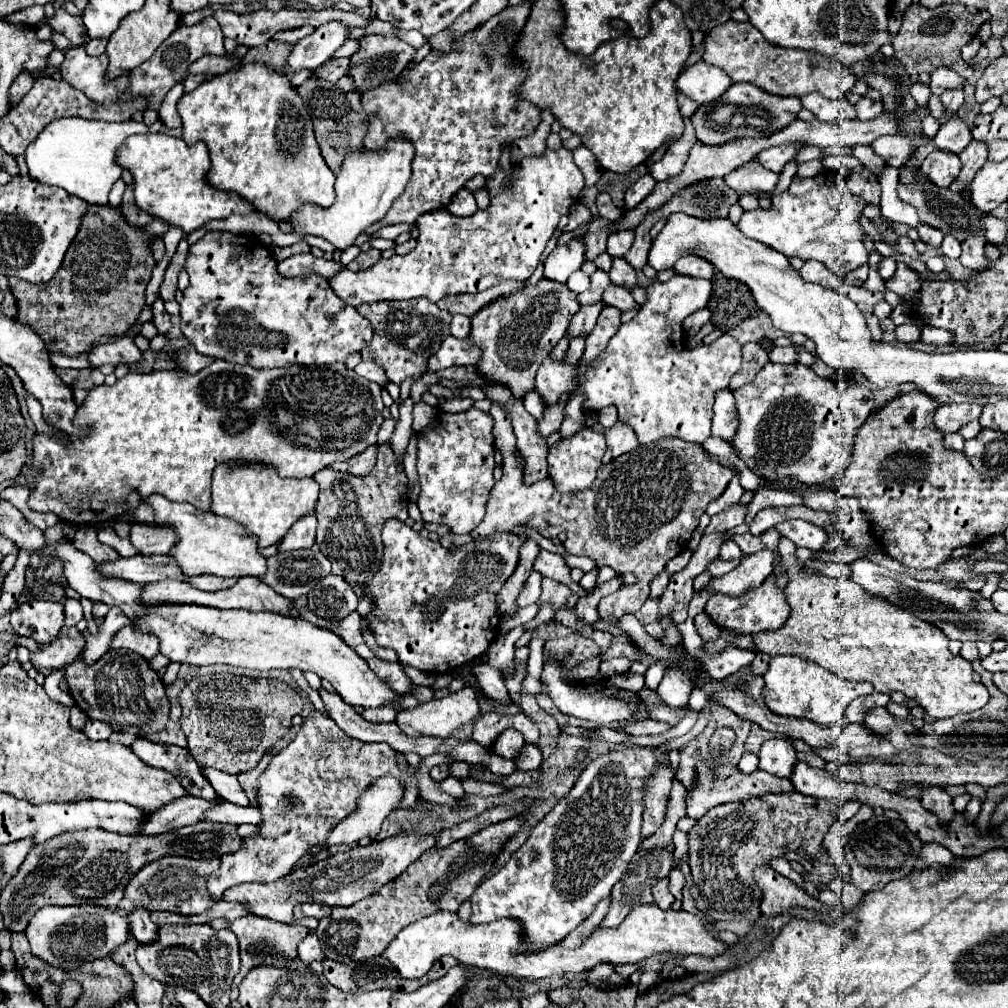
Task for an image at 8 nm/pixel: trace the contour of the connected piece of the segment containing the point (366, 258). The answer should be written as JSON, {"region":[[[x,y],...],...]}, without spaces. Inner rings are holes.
{"region":[[[369,249],[367,253],[359,253],[359,255],[347,265],[347,269],[351,269],[351,271],[363,271],[363,269],[369,269],[371,265],[375,265],[379,259],[381,259],[381,251]]]}

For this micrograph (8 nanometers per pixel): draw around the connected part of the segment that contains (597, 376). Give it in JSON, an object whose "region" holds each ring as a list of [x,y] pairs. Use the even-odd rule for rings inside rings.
{"region":[[[673,277],[667,283],[653,281],[647,289],[649,301],[637,311],[637,315],[621,325],[621,329],[611,337],[607,349],[593,361],[593,367],[585,369],[585,377],[579,377],[579,367],[565,365],[561,361],[545,359],[537,371],[537,391],[543,397],[545,405],[553,405],[559,401],[565,391],[583,391],[587,395],[585,411],[599,411],[601,407],[615,405],[619,421],[627,423],[635,435],[639,445],[649,445],[663,437],[677,437],[689,443],[703,443],[711,435],[711,417],[713,417],[713,397],[715,391],[729,385],[729,379],[741,367],[741,345],[737,341],[725,343],[725,353],[689,353],[683,343],[683,319],[699,309],[703,309],[712,293],[710,280],[693,277]]]}

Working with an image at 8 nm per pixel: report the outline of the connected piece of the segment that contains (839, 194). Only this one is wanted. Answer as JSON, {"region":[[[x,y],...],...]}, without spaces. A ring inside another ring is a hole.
{"region":[[[825,169],[815,177],[793,181],[787,191],[773,195],[769,209],[745,211],[737,227],[745,237],[759,239],[785,257],[799,257],[803,261],[815,259],[839,277],[845,277],[849,271],[869,261],[869,253],[863,245],[865,231],[859,225],[863,209],[863,197],[847,189],[845,177]]]}

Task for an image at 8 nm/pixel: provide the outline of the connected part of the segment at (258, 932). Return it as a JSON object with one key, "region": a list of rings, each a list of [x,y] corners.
{"region":[[[257,915],[239,917],[229,925],[229,929],[237,935],[239,947],[241,947],[241,971],[235,977],[235,983],[241,981],[255,967],[265,967],[265,965],[289,967],[293,963],[293,959],[297,959],[297,945],[301,943],[301,939],[305,939],[309,935],[309,929],[303,925],[275,923],[265,917],[257,917]]]}

